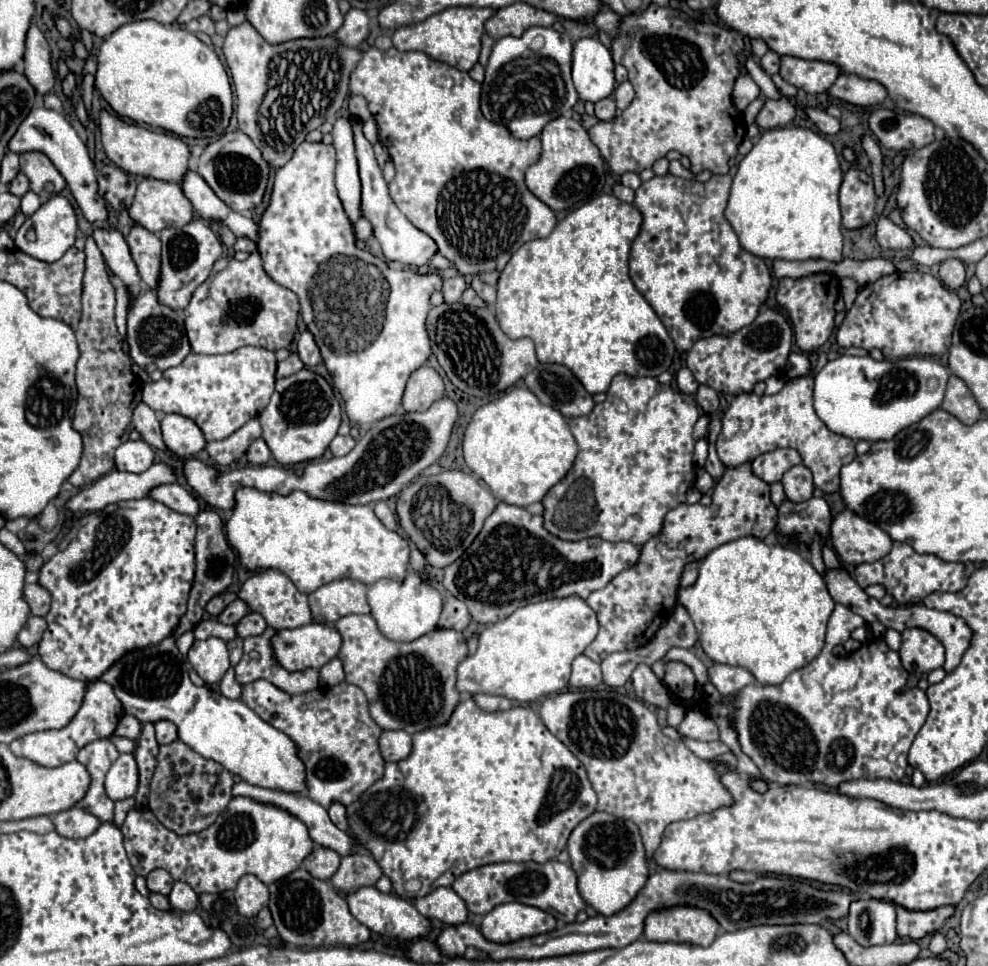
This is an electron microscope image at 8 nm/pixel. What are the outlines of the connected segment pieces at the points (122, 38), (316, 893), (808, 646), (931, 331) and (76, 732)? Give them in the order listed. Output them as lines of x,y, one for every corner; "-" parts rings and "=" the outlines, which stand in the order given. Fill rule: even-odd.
138,20
114,30
98,50
96,90
110,108
136,124
164,128
182,138
218,138
232,116
232,88
216,52
184,28
170,28
156,20
=
306,868
294,870
290,876
268,886
270,890
270,912
274,926
284,942
298,948
320,948
320,946
356,946
370,938
370,930
360,924
350,912
344,896
324,880
310,876
=
754,536
726,542
706,554
700,562
698,580
678,590
678,604
692,616
702,650
716,664
748,668
760,684
782,684
790,672
810,664
824,646
826,624
834,610
834,600
822,576
798,550
780,544
768,546
=
896,272
860,290
854,306
838,328
836,340
844,348
878,348
886,358
940,356
950,350
958,314
958,294
942,288
938,278
922,272
=
94,680
86,684
86,694
84,694
84,702
80,706
80,710
74,714
74,718
58,730
44,730
44,732
32,732
32,734
24,734
20,738
16,738
10,744
10,750
16,756
34,760
36,764
42,766
62,766
70,760
76,758
76,754
90,742
100,740
100,738
108,738
112,736
112,732
116,730
120,718
124,716
122,710
122,702
116,698
114,688
102,680

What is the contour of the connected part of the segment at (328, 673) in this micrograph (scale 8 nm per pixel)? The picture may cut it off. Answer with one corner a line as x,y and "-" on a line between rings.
332,658
328,664
324,664
320,668
320,684
330,688
330,686
336,686
344,682
344,668
342,668
342,662
338,658

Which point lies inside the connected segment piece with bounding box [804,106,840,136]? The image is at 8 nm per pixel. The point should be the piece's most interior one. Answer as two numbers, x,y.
827,124

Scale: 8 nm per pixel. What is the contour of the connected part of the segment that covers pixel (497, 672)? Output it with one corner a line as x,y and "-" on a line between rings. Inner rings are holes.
576,594
522,606
480,634
476,654
458,666
456,686
464,694
486,692
516,702
534,702
552,692
560,692
568,686
572,660
596,638
598,628
596,612

